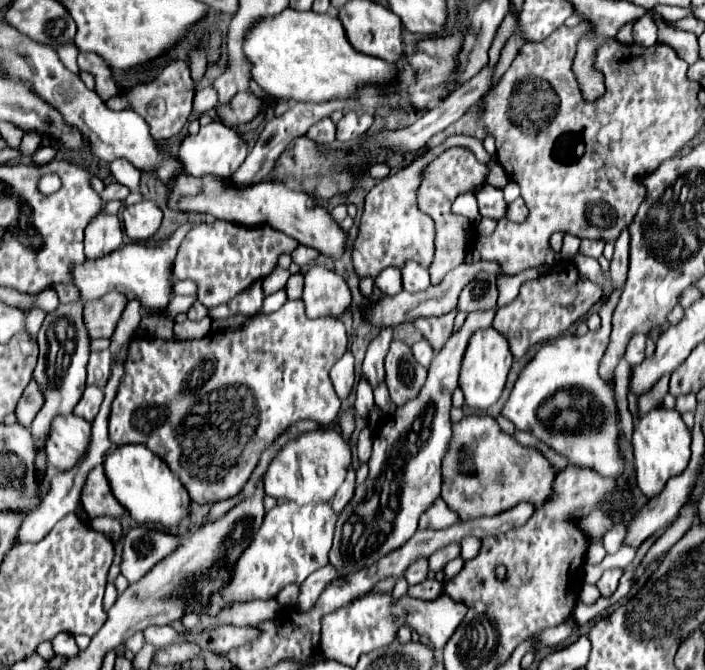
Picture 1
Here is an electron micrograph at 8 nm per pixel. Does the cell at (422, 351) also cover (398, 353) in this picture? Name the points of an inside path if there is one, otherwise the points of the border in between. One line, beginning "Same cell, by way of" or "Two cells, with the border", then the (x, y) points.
Two cells, with the border (411, 347), (415, 360), (419, 364), (421, 364), (421, 366), (424, 366), (428, 369)

